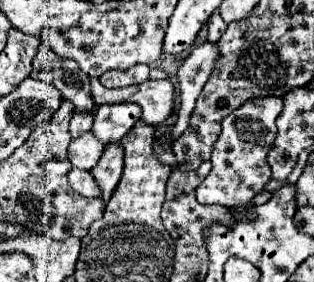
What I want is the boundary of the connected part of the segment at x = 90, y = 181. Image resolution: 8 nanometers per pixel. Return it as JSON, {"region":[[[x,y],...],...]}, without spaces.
{"region":[[[72,168],[68,174],[70,186],[82,194],[82,196],[100,196],[100,186],[96,186],[96,180],[92,178],[92,174],[88,170],[80,170],[80,168]]]}

